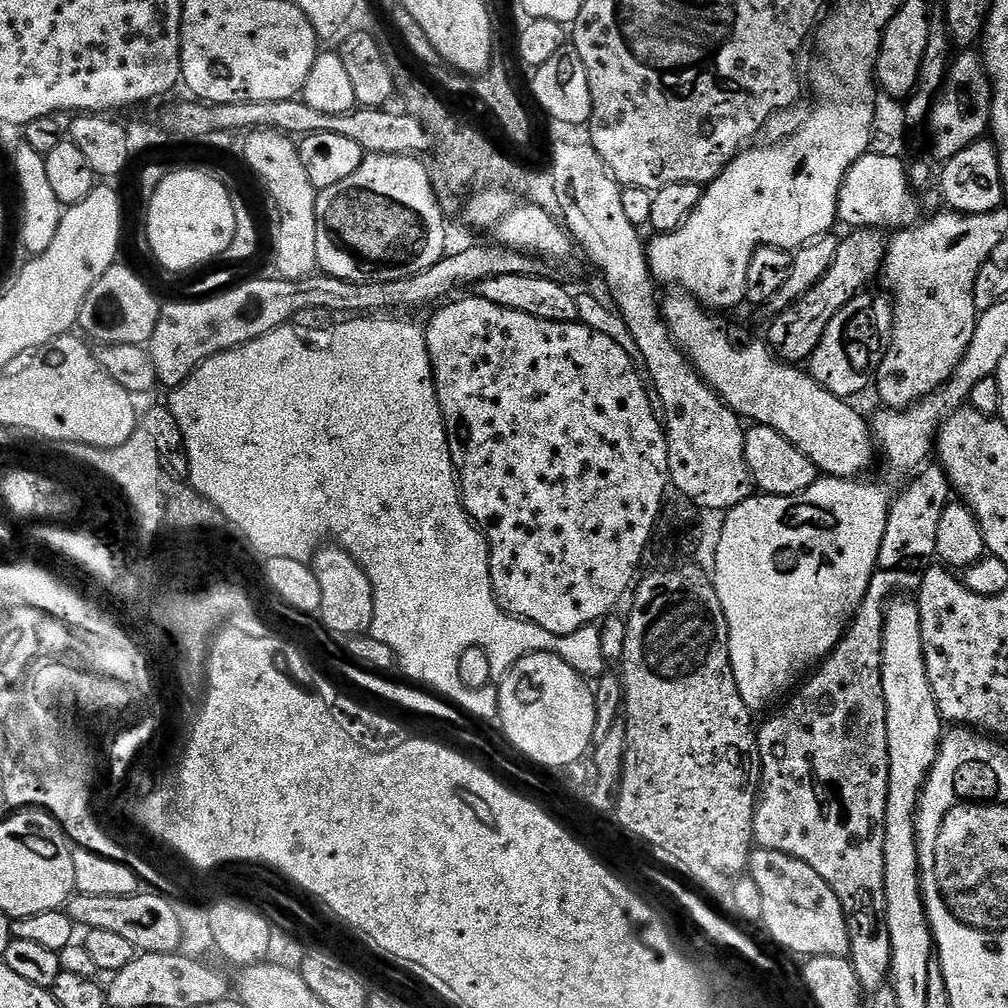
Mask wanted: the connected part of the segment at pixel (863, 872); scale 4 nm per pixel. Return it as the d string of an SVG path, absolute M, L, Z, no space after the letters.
M929 463L916 475L920 474L905 486L904 493L897 500L895 497L891 501L878 563L848 631L836 649L799 685L800 693L777 716L759 725L756 738L760 747L762 787L756 801L752 839L766 850L778 850L806 862L806 866L818 870L834 894L838 894L838 902L842 902L844 912L849 916L848 929L852 939L850 959L864 990L885 987L892 971L884 881L884 823L890 782L886 698L882 694L880 677L884 609L893 596L919 589L925 570L933 567L937 559L938 522L942 522L942 510L953 495L948 475L939 463Z

